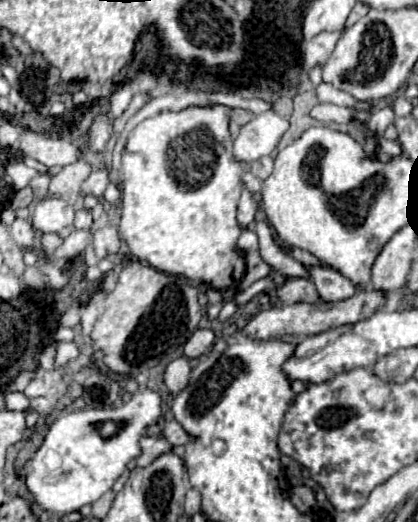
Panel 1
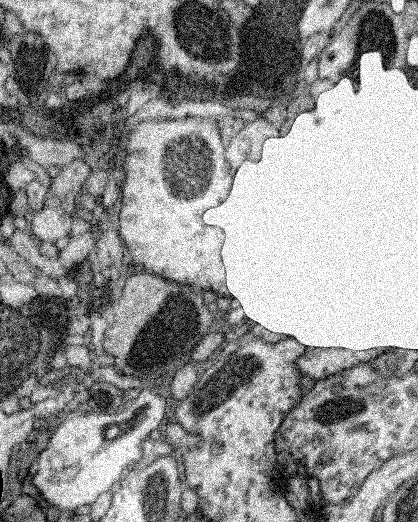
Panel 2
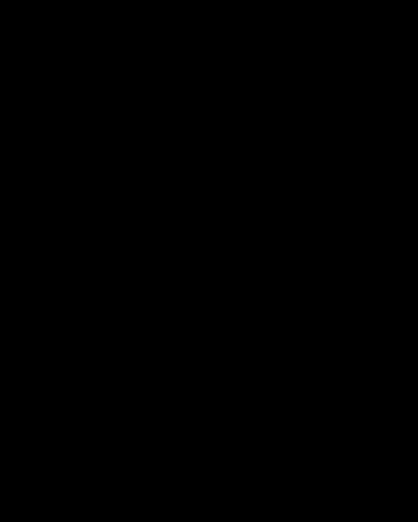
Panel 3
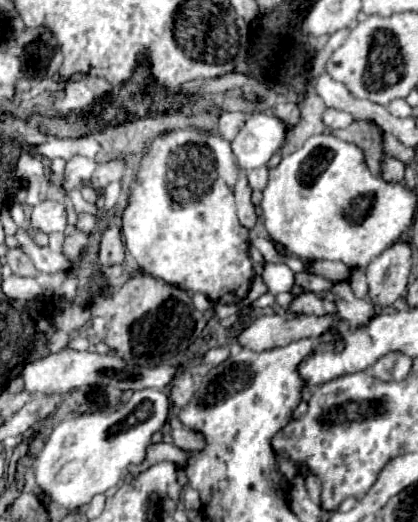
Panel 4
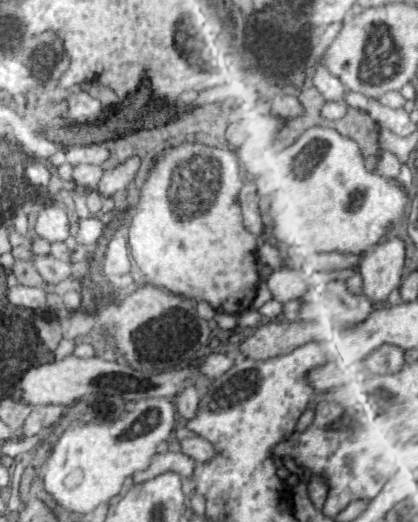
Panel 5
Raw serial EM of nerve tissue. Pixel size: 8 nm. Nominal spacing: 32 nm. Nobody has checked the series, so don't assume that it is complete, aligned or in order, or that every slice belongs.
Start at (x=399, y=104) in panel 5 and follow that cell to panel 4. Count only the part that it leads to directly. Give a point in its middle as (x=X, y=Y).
(x=399, y=108)

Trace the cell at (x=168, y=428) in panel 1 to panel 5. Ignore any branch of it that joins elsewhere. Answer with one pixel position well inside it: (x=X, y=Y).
(x=201, y=451)

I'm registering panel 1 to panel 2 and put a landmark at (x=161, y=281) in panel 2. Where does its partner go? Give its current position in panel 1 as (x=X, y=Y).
(x=156, y=275)

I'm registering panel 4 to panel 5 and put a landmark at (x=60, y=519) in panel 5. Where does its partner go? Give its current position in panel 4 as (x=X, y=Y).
(x=56, y=511)

